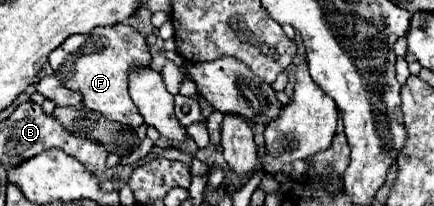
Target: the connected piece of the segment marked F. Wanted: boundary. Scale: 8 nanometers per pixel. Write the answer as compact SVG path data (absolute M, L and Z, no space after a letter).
M115 24L115 26L99 26L87 36L73 34L63 42L63 46L51 52L49 64L59 82L63 82L63 86L83 96L83 104L89 110L101 114L107 120L121 122L131 128L143 124L143 118L129 96L129 70L131 66L139 68L149 66L151 52L145 38L135 28Z

